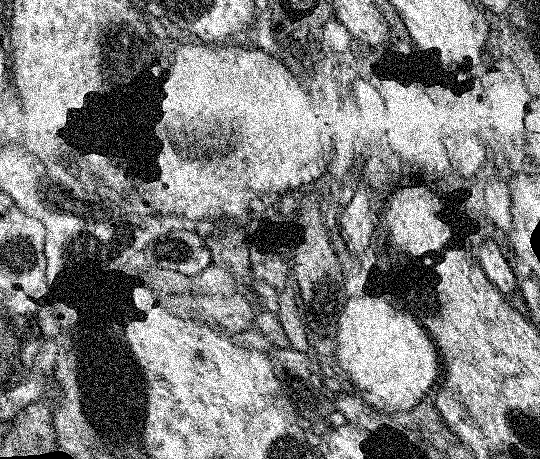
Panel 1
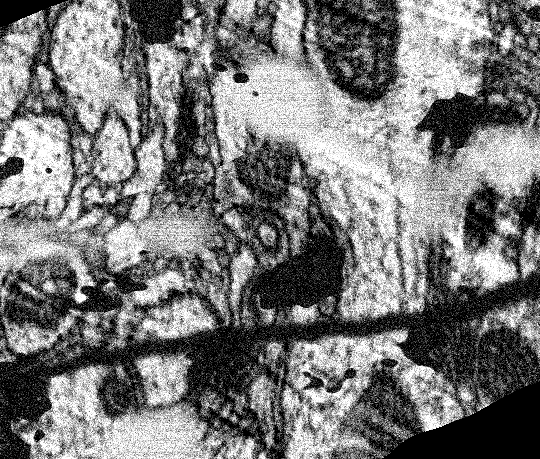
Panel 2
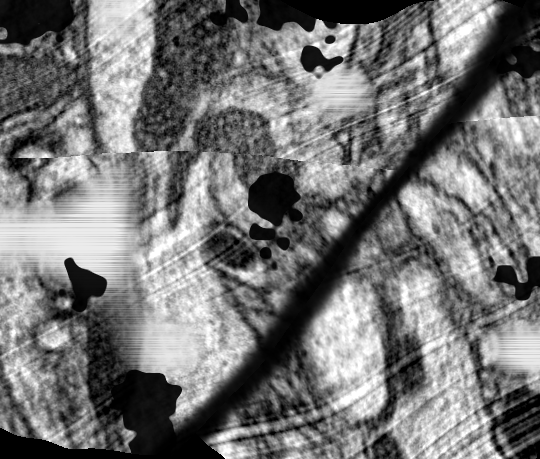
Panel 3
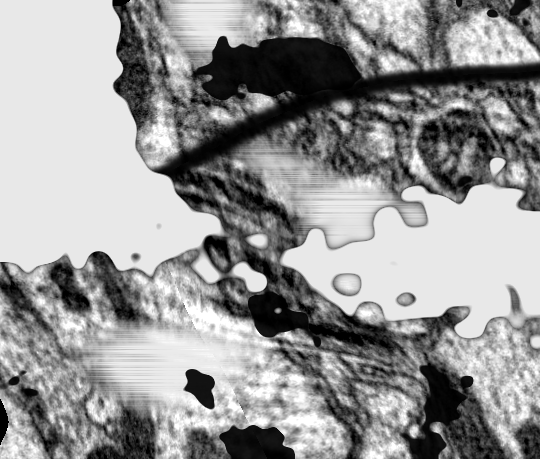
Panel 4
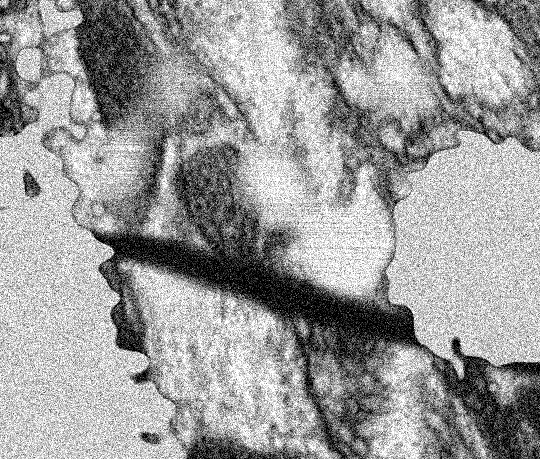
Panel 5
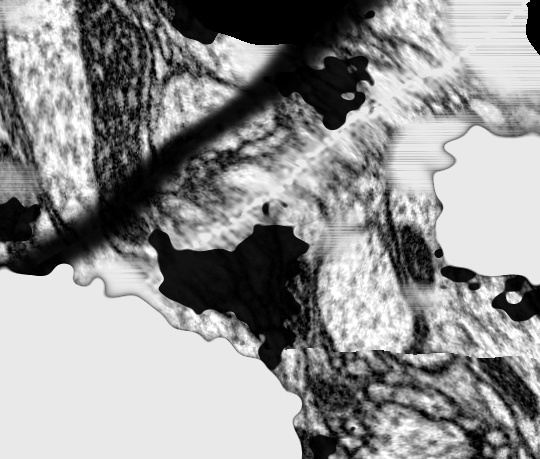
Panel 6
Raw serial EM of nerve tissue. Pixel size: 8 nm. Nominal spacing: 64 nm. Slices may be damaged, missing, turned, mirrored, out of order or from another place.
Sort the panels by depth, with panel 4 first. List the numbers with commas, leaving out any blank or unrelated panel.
4, 2, 5, 3, 6, 1

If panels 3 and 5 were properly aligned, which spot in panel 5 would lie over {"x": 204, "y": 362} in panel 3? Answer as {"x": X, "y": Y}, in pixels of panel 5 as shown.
{"x": 209, "y": 352}

